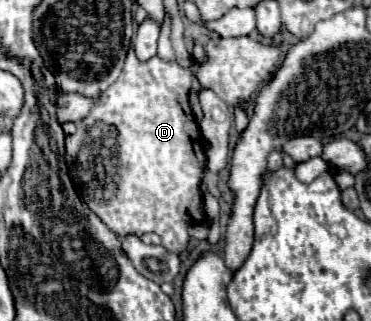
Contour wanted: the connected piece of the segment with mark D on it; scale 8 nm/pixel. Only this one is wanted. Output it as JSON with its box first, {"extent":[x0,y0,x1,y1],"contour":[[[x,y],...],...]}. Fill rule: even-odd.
{"extent":[78,50,206,254],"contour":[[[130,50],[120,78],[102,92],[100,102],[78,124],[78,130],[86,130],[94,122],[110,122],[114,126],[114,142],[118,142],[118,186],[114,186],[114,198],[102,202],[102,198],[90,198],[82,190],[82,202],[118,236],[140,238],[146,232],[156,232],[162,238],[162,246],[174,254],[188,248],[188,226],[206,220],[200,192],[206,166],[204,138],[188,102],[196,70],[198,62],[182,68],[158,56],[140,62]]]}

